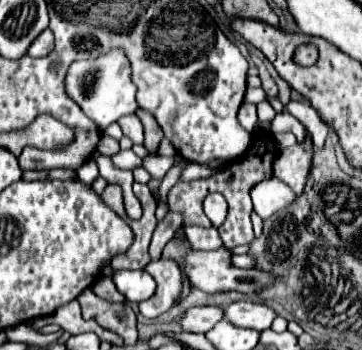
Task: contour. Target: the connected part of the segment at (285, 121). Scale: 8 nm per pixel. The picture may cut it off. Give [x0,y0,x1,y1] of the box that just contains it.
[272,111,306,143]

